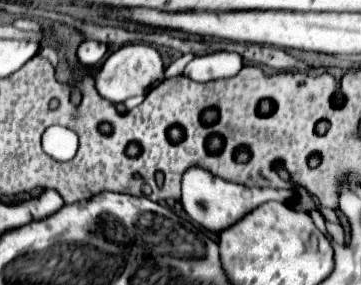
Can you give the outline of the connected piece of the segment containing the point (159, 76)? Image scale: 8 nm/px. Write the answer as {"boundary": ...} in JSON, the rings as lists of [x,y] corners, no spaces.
{"boundary":[[[125,44],[119,50],[111,52],[109,58],[103,62],[101,70],[95,74],[95,88],[105,100],[113,104],[121,104],[127,98],[147,94],[159,80],[163,80],[163,76],[165,76],[165,64],[161,54],[153,46]]]}

